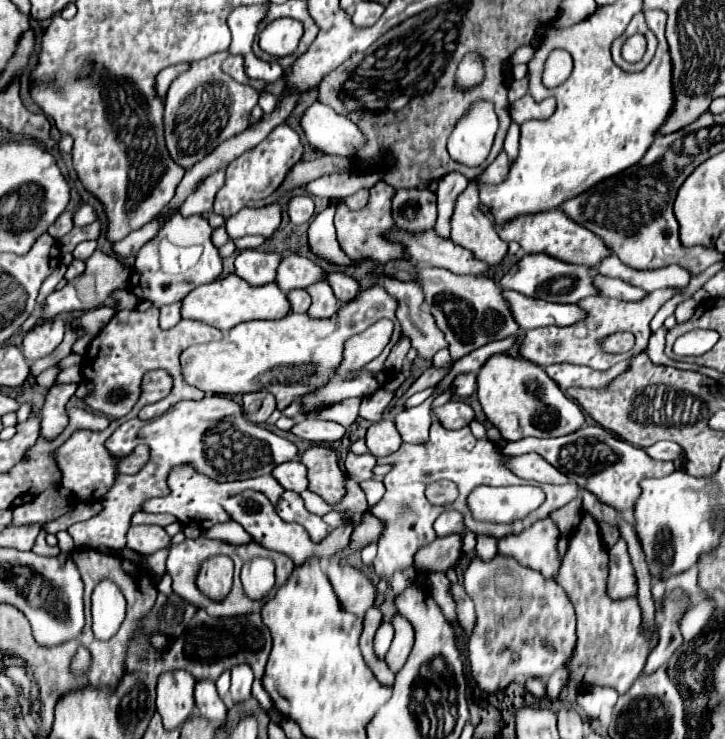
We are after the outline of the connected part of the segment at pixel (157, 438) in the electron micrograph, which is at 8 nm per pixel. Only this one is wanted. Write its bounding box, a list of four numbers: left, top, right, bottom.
[67,395,297,549]

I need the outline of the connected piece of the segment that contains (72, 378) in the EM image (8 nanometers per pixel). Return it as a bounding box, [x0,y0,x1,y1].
[55,367,83,385]

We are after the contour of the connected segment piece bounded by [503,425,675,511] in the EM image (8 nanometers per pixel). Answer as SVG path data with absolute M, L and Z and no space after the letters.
M587 425L563 437L547 437L547 439L525 437L519 441L509 441L503 447L503 453L507 455L523 455L531 451L539 453L557 471L573 479L579 485L579 489L593 493L599 501L611 505L617 511L631 509L635 505L641 493L639 489L641 479L667 477L675 471L673 462L653 461L651 457L647 457L643 449L633 447L631 443L619 439L615 433L609 433L601 425Z

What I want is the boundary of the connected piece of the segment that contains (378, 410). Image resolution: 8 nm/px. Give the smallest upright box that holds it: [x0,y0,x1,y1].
[359,389,393,423]

